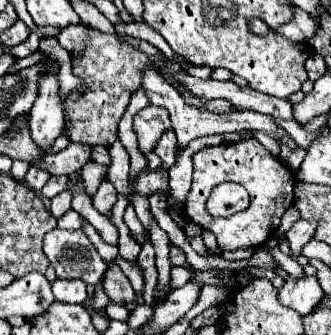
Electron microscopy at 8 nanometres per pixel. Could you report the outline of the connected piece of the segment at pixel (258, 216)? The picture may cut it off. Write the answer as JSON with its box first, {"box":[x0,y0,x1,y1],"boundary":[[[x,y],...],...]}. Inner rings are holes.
{"box":[184,140,296,252],"boundary":[[[242,140],[236,144],[220,144],[220,146],[204,146],[192,156],[193,177],[192,185],[186,200],[184,200],[184,214],[190,222],[200,224],[202,228],[210,230],[218,238],[218,246],[224,252],[234,252],[238,248],[258,248],[262,246],[272,230],[280,226],[280,218],[284,210],[294,202],[294,184],[296,176],[284,164],[278,162],[258,140]],[[220,182],[238,182],[250,192],[250,206],[242,212],[236,212],[230,218],[212,218],[204,204],[212,192],[212,188]]]}

